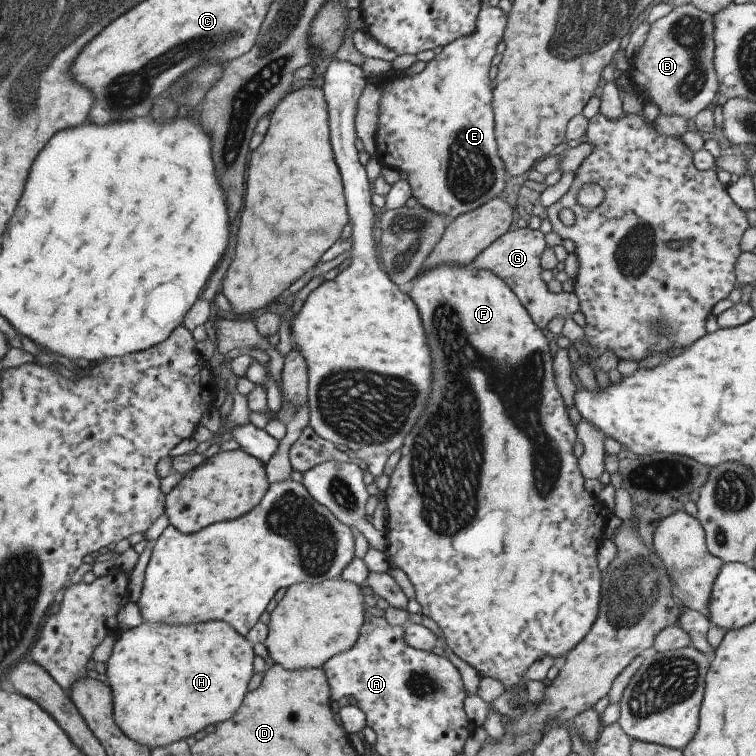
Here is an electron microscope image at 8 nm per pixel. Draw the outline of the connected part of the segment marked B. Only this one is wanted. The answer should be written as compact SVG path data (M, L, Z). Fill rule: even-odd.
M683 4L673 8L669 14L655 20L649 26L645 43L637 52L636 59L630 62L629 69L629 88L633 90L635 96L641 100L653 102L659 110L659 114L675 114L694 120L696 114L712 106L717 98L717 76L713 70L713 16L697 10L690 4Z

